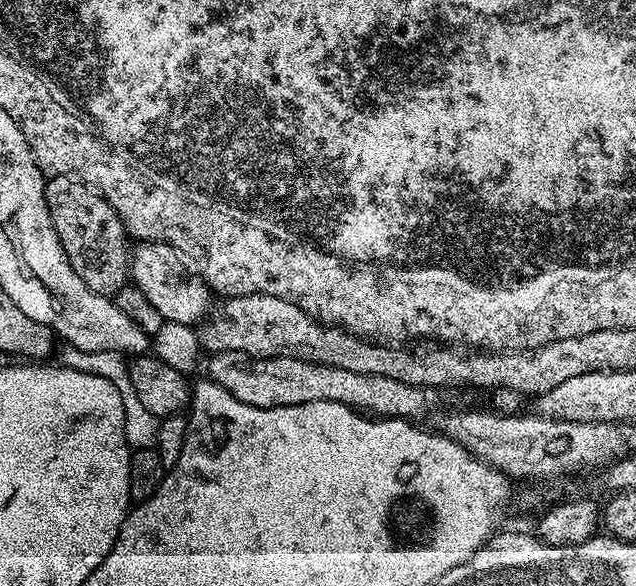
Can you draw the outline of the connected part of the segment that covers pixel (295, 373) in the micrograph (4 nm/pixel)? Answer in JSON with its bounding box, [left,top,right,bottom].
[210,351,431,419]

